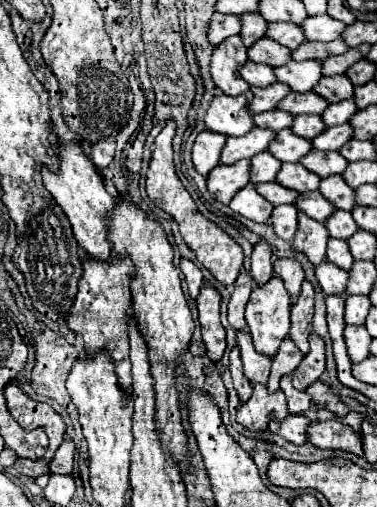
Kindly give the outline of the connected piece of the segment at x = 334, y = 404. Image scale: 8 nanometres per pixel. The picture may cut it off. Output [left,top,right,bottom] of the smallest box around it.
[306,381,350,417]

